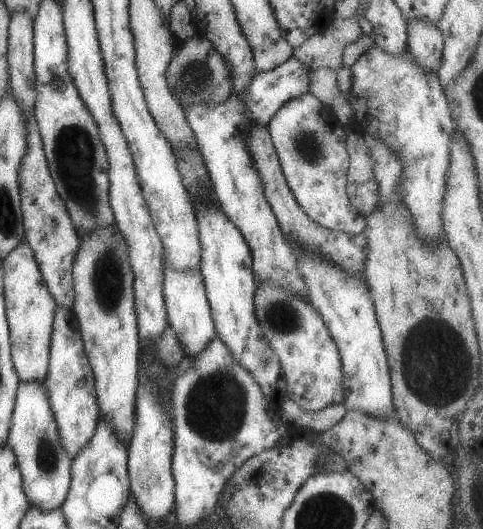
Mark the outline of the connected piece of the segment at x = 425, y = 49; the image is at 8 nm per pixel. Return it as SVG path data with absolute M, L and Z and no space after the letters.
M410 19L406 26L406 46L414 63L424 71L438 71L443 39L440 30L422 19Z

